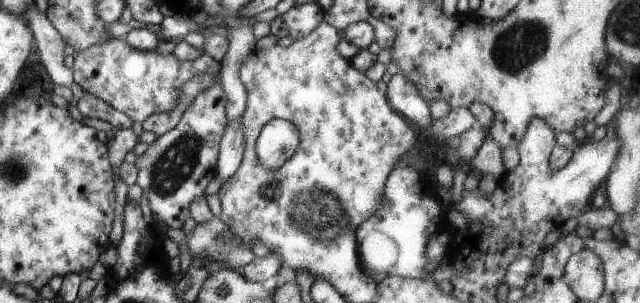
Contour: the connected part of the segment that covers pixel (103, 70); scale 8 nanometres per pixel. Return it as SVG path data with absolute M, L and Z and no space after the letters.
M111 38L103 43L93 44L83 51L74 52L74 63L72 66L74 82L86 94L93 94L102 99L106 104L114 107L132 119L133 121L145 121L150 115L170 112L180 98L180 89L185 82L193 79L193 76L202 73L217 74L222 67L219 57L209 50L195 61L177 59L172 53L159 54L156 50L140 50L129 45L129 42L119 38Z

